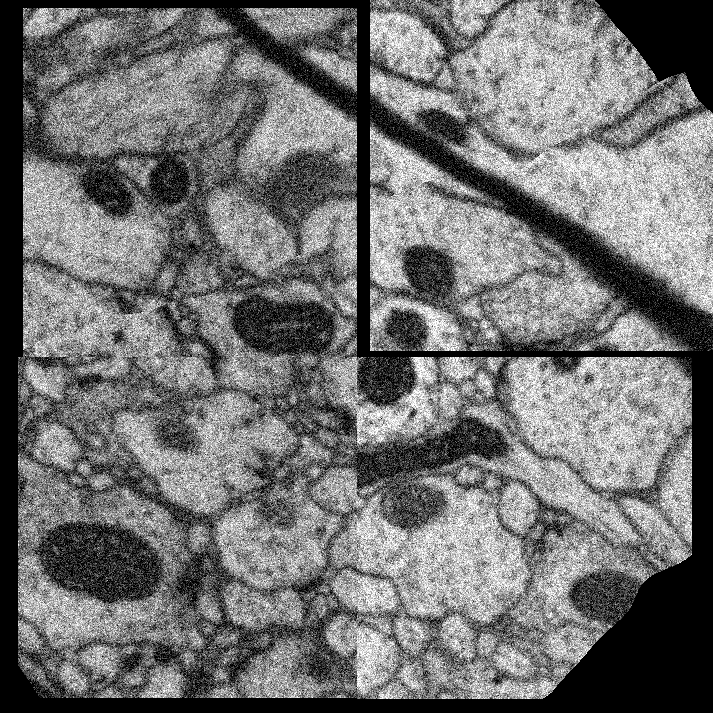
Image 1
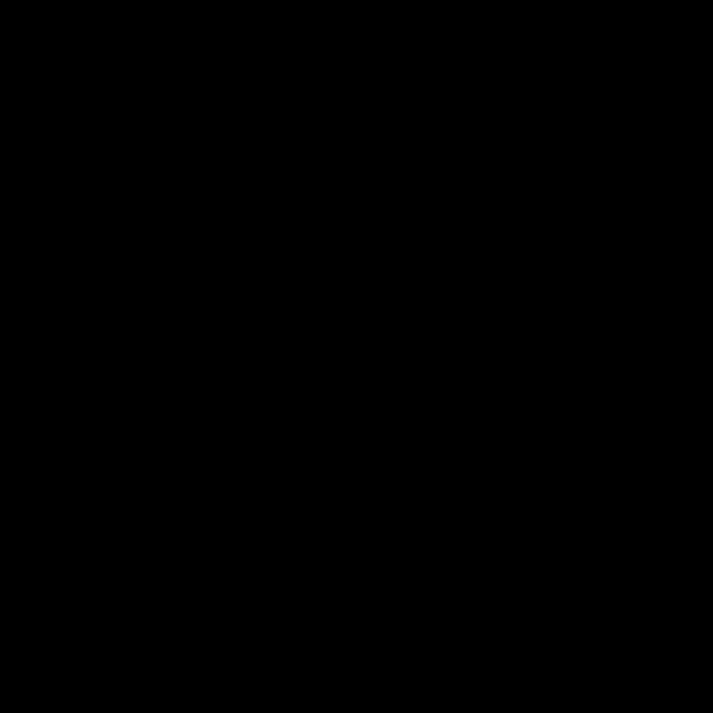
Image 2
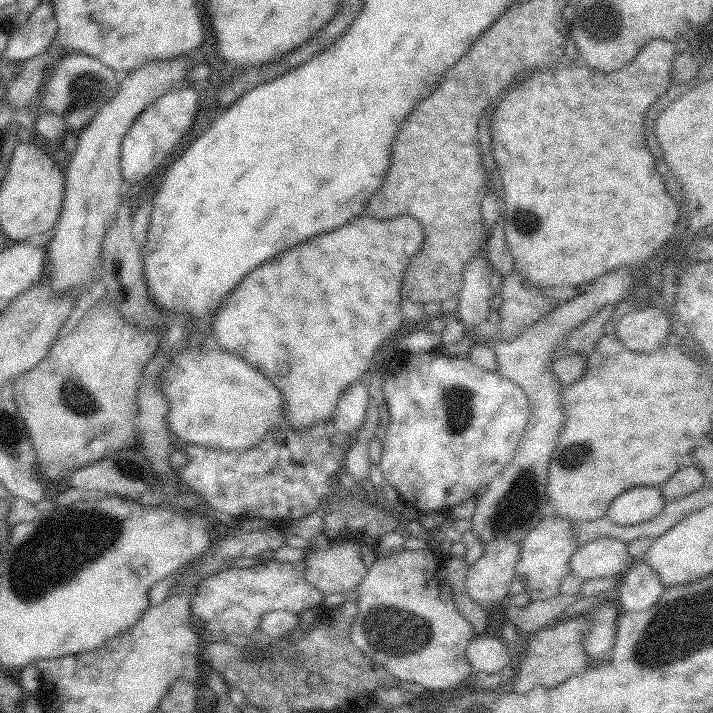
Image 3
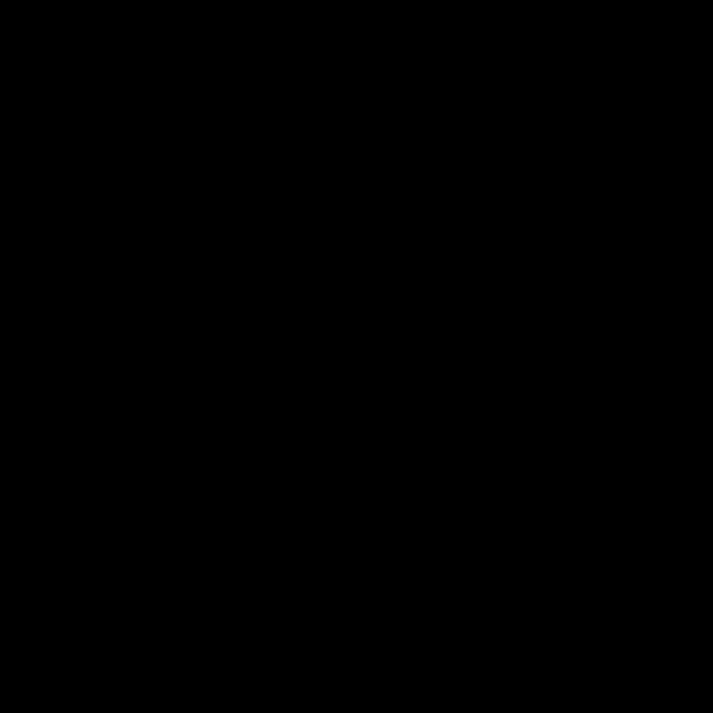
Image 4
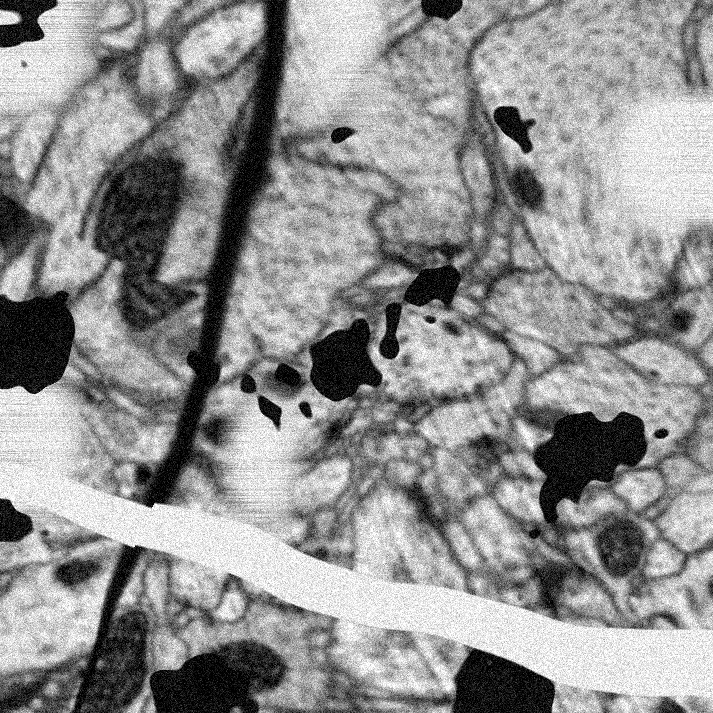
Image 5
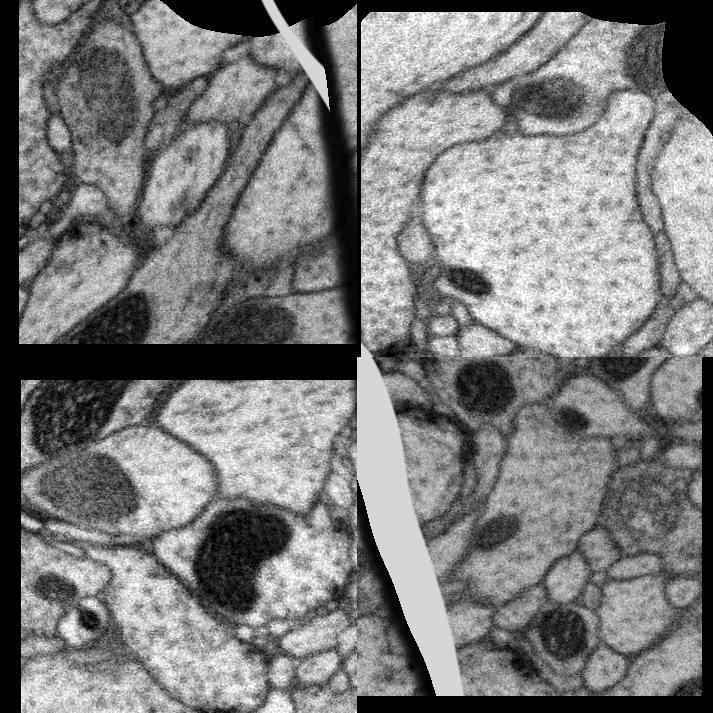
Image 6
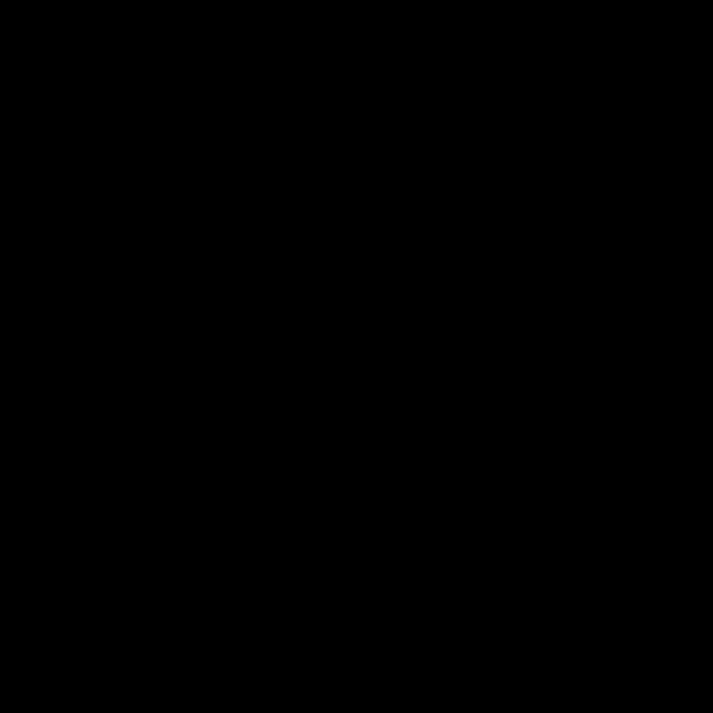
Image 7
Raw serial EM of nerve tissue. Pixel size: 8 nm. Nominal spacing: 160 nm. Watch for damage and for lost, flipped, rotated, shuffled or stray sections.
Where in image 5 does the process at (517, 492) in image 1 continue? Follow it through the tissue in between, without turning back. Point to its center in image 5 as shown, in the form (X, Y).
(659, 361)

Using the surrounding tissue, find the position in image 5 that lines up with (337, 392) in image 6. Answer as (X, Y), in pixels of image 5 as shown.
(324, 247)

